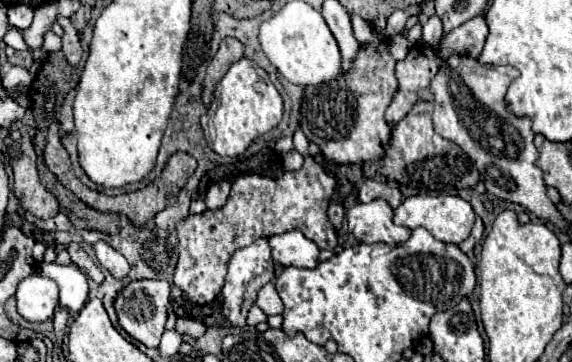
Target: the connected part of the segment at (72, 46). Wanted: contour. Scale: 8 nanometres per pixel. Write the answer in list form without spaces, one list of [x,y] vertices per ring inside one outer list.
[[[58,19],[58,23],[64,27],[64,37],[62,37],[62,53],[66,55],[66,61],[74,67],[78,65],[80,57],[82,57],[82,45],[80,45],[80,37],[74,29],[74,25],[70,23],[70,19]]]

